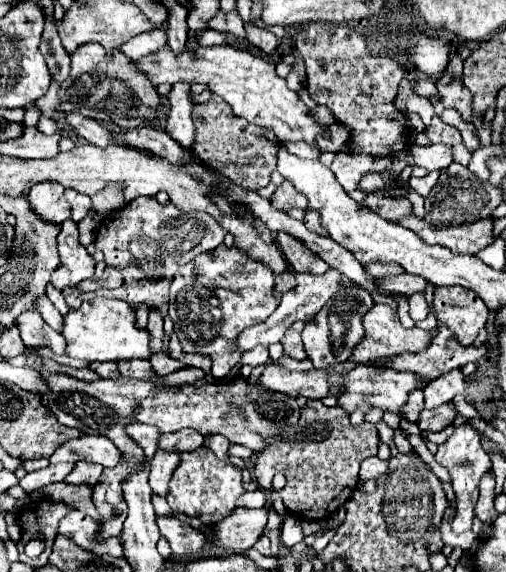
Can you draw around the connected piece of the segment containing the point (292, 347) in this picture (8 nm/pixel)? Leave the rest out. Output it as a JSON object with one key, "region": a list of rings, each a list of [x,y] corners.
{"region":[[[303,321],[293,323],[291,329],[287,329],[287,333],[281,339],[283,355],[289,355],[291,359],[297,359],[297,361],[303,361],[307,357],[305,351],[303,351],[303,343],[301,343],[301,331],[303,331],[303,327],[305,327]]]}

